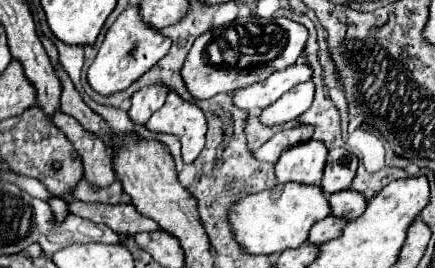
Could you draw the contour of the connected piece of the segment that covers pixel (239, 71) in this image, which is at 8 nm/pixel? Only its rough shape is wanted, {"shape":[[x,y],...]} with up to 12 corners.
{"shape":[[287,18],[261,24],[247,58],[213,66],[201,34],[181,68],[193,98],[263,82],[301,56],[307,28]]}

